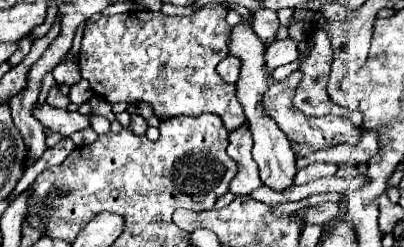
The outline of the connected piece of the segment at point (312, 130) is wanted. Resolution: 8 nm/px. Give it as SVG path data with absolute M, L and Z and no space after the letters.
M298 71L290 73L284 81L274 81L270 77L270 87L264 95L264 109L268 111L268 115L272 115L276 119L278 127L288 135L294 153L296 155L308 155L312 151L318 151L318 149L324 149L324 147L330 147L330 145L338 145L338 143L358 143L360 137L362 137L362 129L352 125L348 117L336 117L336 115L306 117L294 107L292 99L294 99L294 89L296 89L298 81L300 81Z

